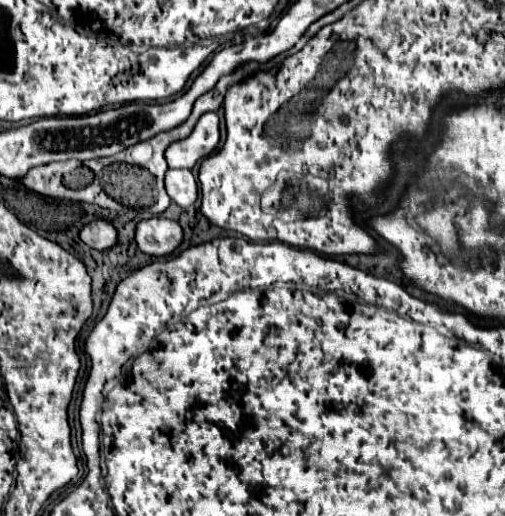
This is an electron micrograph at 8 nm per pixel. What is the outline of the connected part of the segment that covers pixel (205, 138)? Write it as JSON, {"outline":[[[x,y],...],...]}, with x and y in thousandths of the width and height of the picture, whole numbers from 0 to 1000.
{"outline":[[[426,217],[402,221],[374,267],[343,275],[327,291],[335,326],[382,326],[398,306],[430,287],[434,267],[434,225]]]}

